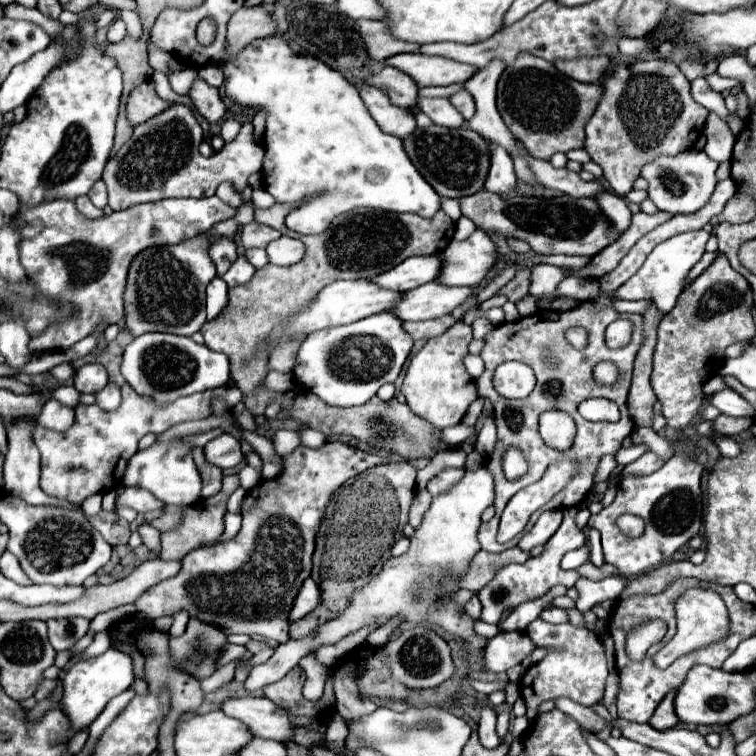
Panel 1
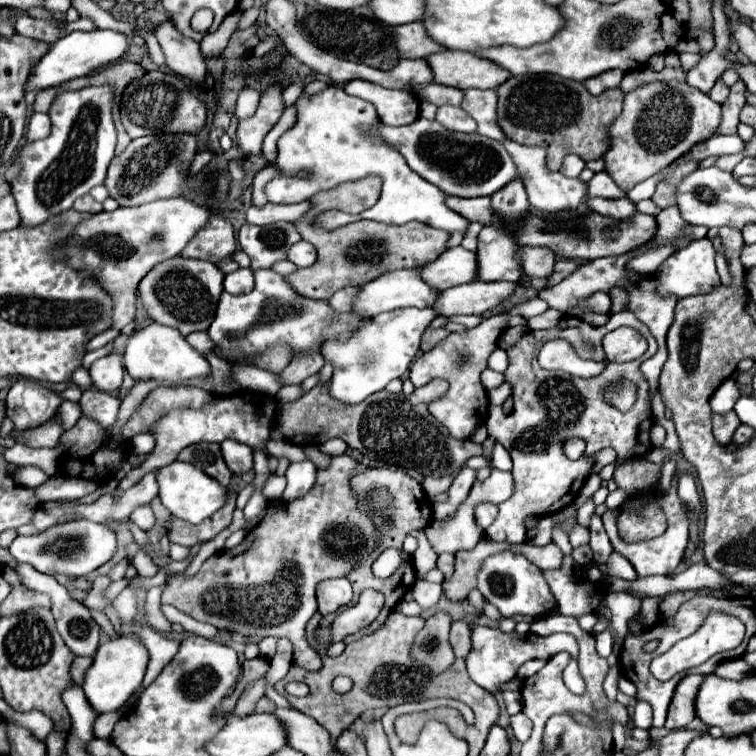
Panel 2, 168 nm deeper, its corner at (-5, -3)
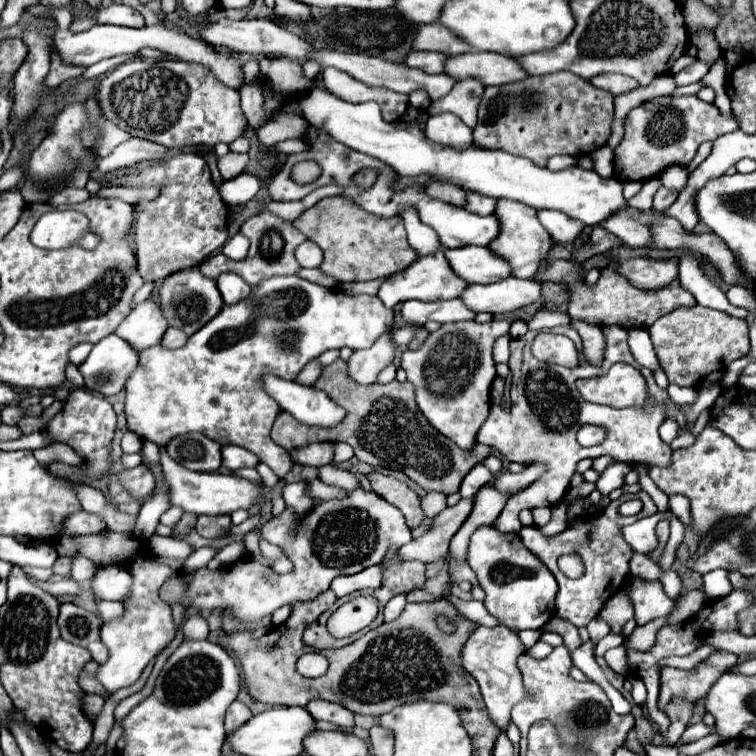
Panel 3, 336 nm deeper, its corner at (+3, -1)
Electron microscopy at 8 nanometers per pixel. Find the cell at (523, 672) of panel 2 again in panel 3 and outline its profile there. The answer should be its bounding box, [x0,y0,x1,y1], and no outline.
[527,641,553,659]

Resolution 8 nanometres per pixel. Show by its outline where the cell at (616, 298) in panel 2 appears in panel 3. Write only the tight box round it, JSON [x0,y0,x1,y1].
[535,259,695,329]

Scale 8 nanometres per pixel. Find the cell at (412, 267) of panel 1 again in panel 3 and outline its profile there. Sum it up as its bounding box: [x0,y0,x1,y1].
[445,247,509,283]

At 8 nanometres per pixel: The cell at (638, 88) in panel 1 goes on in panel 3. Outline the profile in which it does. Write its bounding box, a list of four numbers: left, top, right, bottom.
[615,95,737,181]

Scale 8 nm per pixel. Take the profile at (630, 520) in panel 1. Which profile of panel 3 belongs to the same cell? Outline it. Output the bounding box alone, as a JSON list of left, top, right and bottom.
[519,491,657,627]

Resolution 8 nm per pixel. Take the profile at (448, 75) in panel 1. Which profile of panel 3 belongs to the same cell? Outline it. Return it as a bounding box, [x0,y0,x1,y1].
[445,53,527,87]

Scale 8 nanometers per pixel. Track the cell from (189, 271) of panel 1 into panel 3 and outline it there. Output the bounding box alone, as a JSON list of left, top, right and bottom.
[159,267,223,335]

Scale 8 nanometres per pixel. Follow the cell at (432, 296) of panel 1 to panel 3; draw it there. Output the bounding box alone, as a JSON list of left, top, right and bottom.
[459,277,541,315]

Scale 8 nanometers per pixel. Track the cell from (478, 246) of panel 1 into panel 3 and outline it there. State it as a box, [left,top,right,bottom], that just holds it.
[487,199,553,279]

